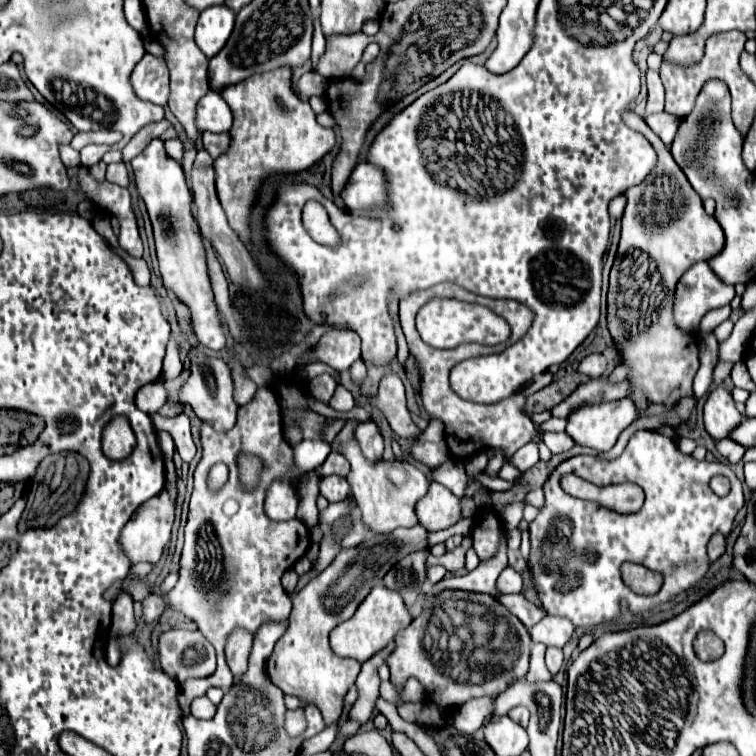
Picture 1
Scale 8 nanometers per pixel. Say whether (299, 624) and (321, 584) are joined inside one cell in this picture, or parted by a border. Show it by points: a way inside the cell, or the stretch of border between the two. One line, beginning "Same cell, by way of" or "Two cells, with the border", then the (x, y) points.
Same cell, by way of (304, 604)

